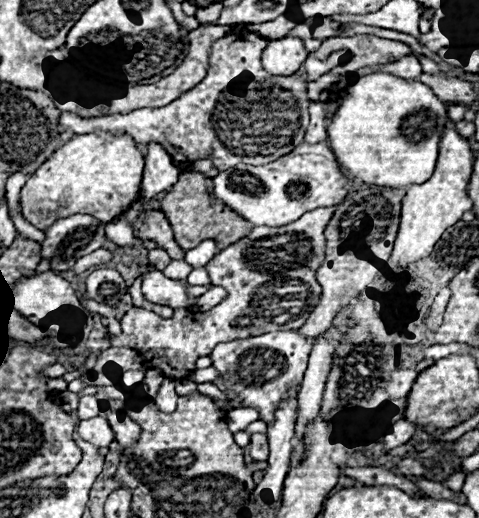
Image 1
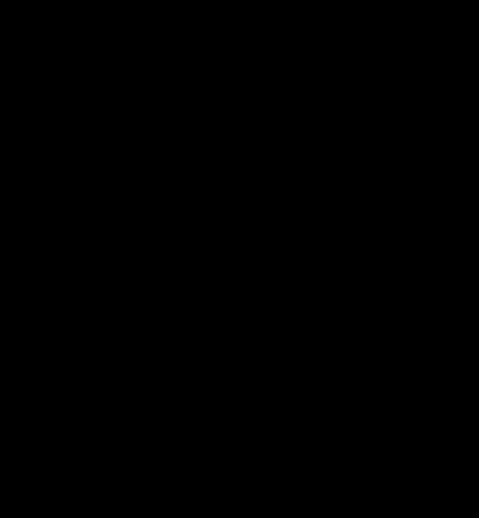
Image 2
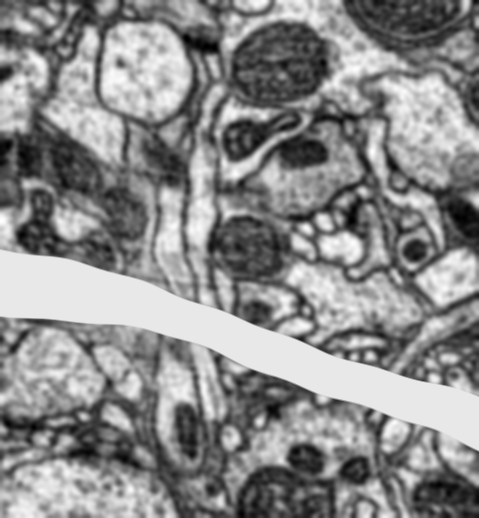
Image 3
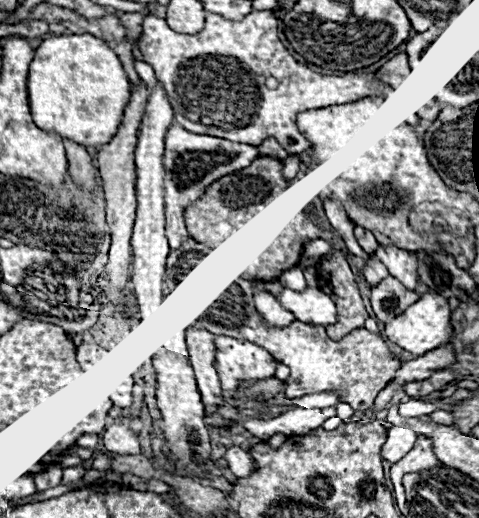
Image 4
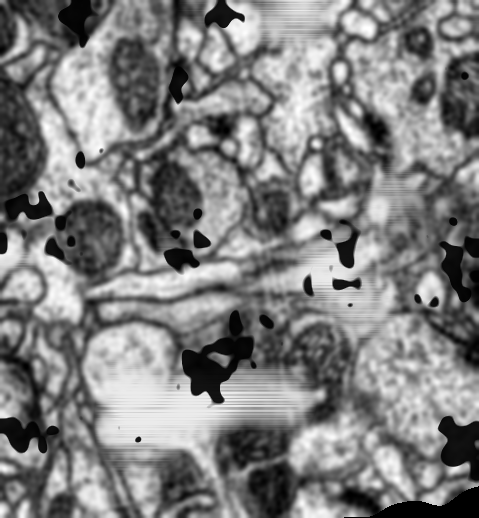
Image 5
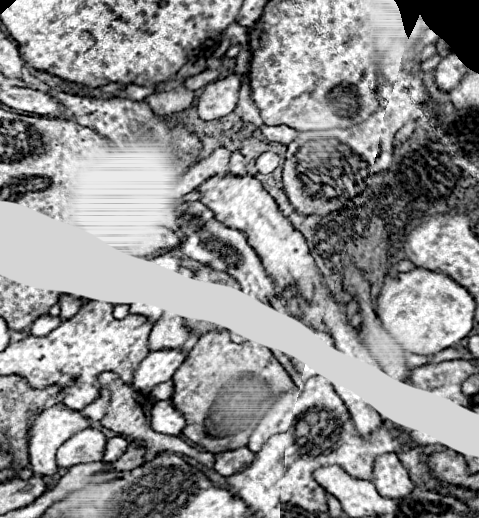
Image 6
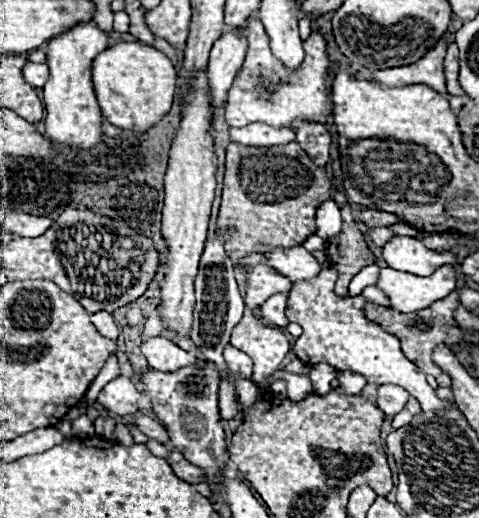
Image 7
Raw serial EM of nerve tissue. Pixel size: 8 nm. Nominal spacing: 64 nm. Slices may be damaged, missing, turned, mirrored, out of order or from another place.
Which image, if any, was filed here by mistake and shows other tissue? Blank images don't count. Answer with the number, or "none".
none

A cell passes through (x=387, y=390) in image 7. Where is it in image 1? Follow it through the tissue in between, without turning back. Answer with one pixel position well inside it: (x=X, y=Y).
(x=97, y=431)

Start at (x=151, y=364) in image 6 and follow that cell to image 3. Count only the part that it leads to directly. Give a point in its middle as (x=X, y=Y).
(x=345, y=247)

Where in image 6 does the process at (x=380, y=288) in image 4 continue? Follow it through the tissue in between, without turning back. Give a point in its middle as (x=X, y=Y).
(x=87, y=445)

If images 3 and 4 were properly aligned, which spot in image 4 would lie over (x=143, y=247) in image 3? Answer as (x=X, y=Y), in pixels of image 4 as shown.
(x=91, y=281)

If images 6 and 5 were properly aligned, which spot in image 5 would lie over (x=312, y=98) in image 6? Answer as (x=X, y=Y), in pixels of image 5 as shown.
(x=385, y=371)

